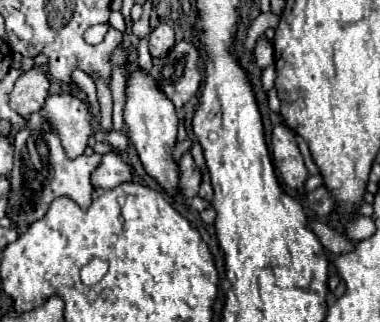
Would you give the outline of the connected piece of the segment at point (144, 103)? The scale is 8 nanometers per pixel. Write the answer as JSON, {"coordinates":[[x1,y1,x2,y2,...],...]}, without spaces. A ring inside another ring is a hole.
{"coordinates":[[134,70,128,76,124,122,128,126,130,140,136,146,138,156,140,156,148,176,154,178,166,194,170,194,172,198,180,198,182,192,178,188,178,180,180,180,178,160,174,160,178,116,176,116,176,110,174,110,172,102,160,90,156,90,154,80,142,70]]}

